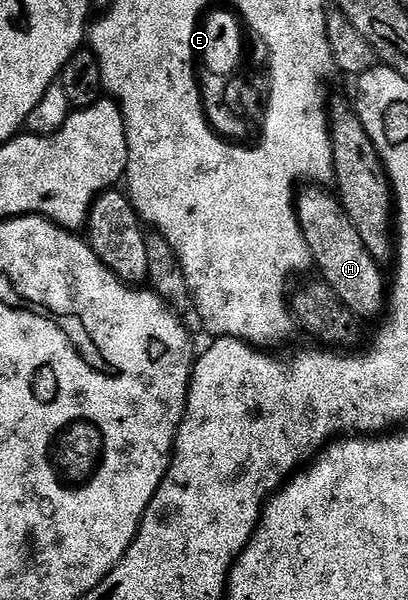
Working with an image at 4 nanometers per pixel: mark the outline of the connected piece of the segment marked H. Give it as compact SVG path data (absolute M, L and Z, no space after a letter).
M307 186L295 198L295 213L301 226L301 234L311 251L314 267L324 284L335 291L337 298L347 309L364 321L374 316L382 317L389 304L389 284L383 281L384 269L365 250L361 234L349 222L349 214L339 204L338 195L323 186Z

